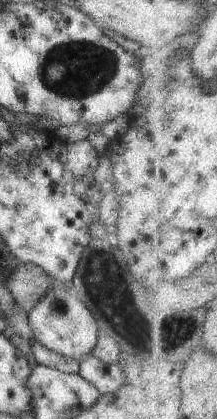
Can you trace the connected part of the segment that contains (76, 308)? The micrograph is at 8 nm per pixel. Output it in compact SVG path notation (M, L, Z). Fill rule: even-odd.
M57 284L49 288L49 292L29 312L28 321L36 340L51 352L79 361L79 358L92 352L97 344L99 329L95 317L73 290L70 291L63 285Z

